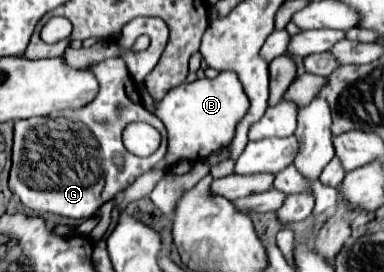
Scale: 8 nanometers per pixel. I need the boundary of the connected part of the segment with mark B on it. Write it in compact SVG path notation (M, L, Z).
M221 71L215 79L197 79L193 83L183 83L183 85L177 85L175 89L171 89L163 101L155 103L155 109L153 109L153 115L159 117L167 129L167 139L169 139L169 147L167 147L167 153L165 153L165 167L171 169L173 163L181 161L181 159L187 159L187 161L203 161L207 159L209 155L213 155L215 151L223 149L229 145L231 137L235 135L235 125L237 121L247 113L249 109L249 99L241 87L241 81L239 77L233 73L233 71Z

